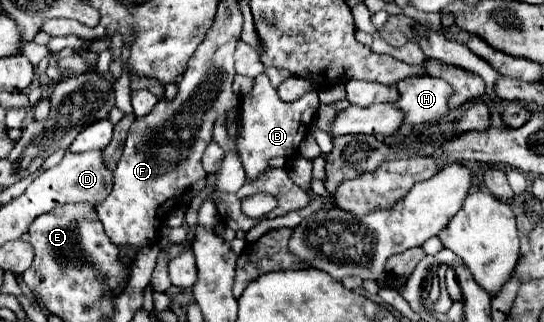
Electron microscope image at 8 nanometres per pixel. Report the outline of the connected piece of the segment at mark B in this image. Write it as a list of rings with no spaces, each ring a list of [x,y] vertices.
[[[265,73],[257,75],[251,95],[241,97],[241,129],[237,145],[243,167],[247,171],[247,179],[257,179],[257,175],[263,175],[269,169],[269,159],[273,157],[293,157],[299,151],[299,143],[305,139],[307,129],[311,129],[317,109],[317,91],[309,91],[297,101],[285,103],[279,99],[277,89],[269,81],[265,81]]]

